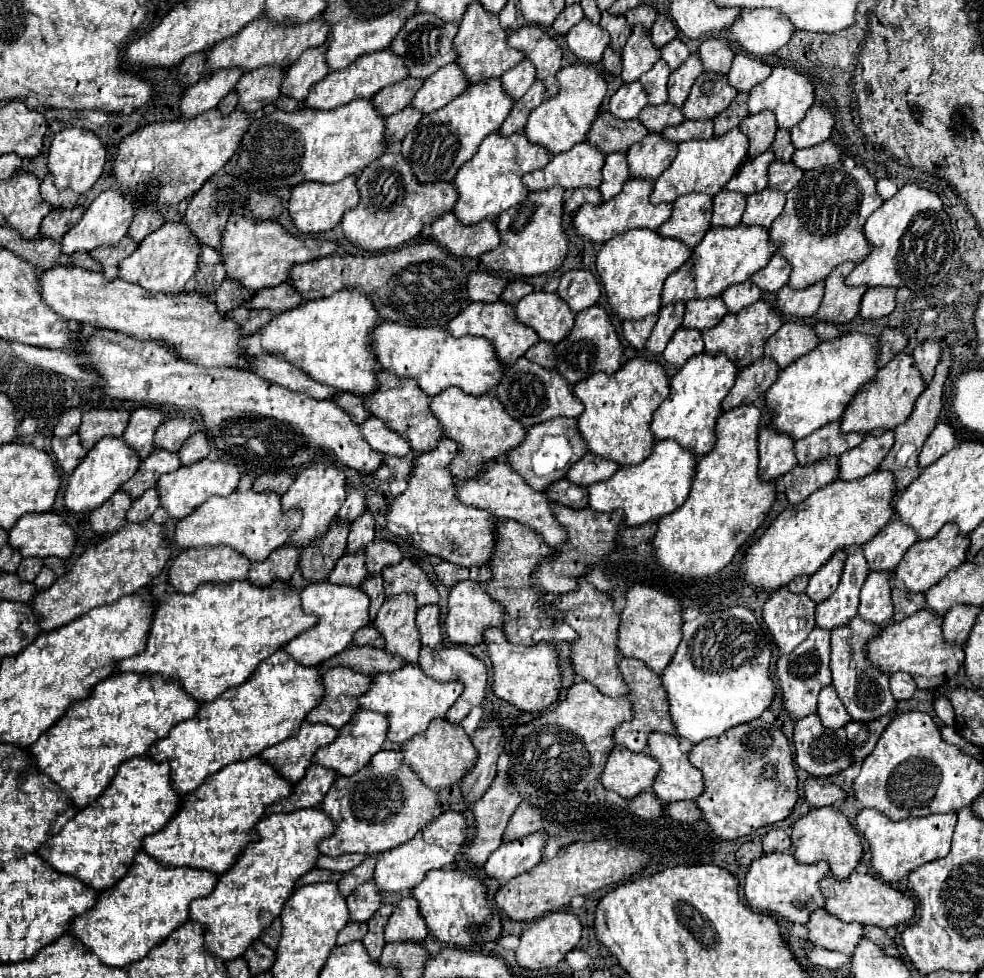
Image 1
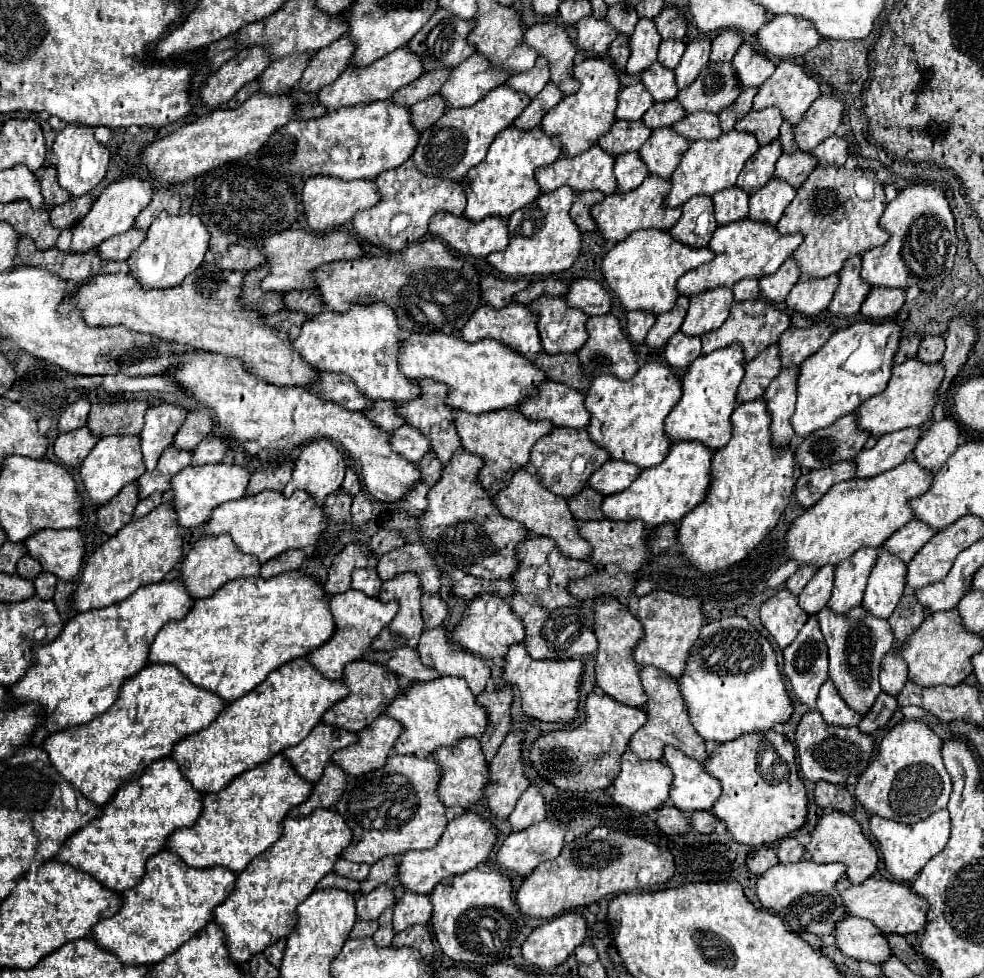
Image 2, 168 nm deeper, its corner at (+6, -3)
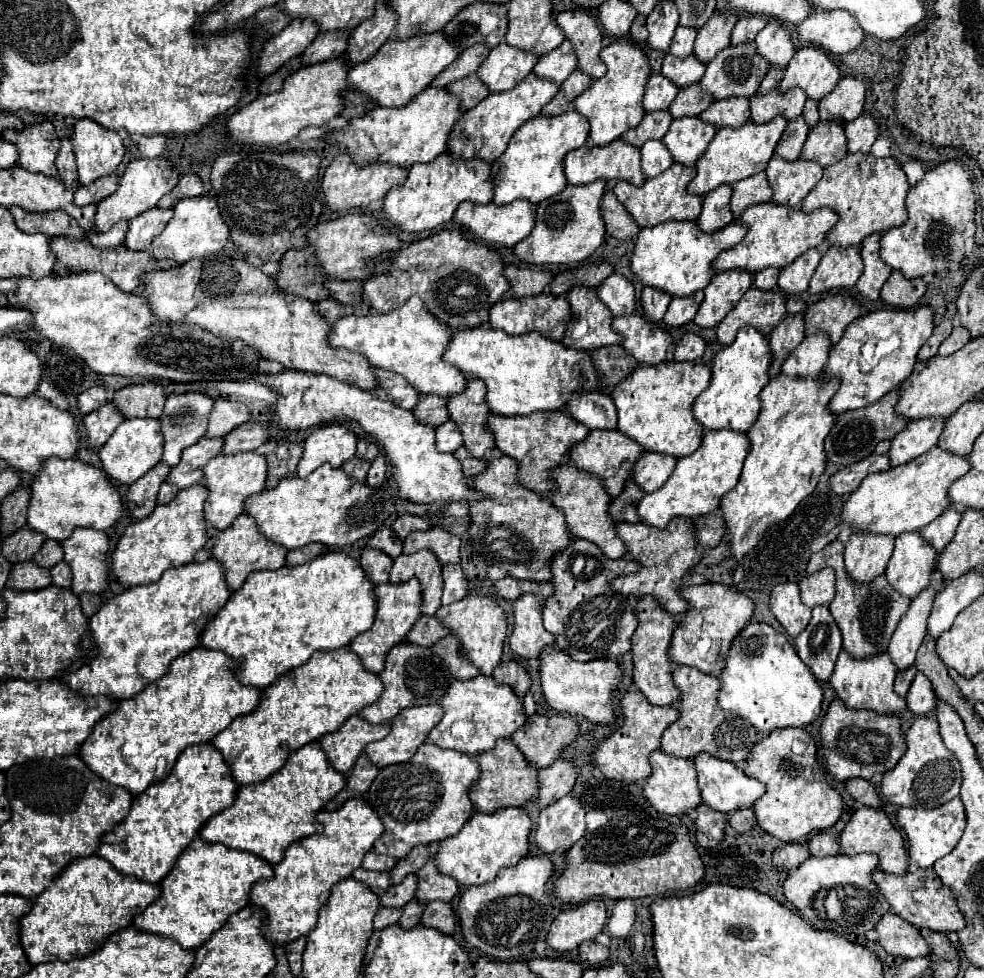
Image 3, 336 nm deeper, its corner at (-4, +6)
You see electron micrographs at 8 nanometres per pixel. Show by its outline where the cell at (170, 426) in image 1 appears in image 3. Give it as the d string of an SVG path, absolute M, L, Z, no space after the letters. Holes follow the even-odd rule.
M217 399L213 413L209 417L209 429L207 437L225 437L239 425L247 423L251 419L249 407L231 401L231 399Z

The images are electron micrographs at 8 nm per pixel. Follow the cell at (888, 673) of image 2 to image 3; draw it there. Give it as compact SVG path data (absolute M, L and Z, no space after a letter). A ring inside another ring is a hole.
M935 579L931 585L927 585L909 605L907 613L901 617L891 643L889 643L889 655L897 663L899 669L907 669L909 665L915 663L915 653L919 645L925 639L927 631L927 617L933 607L935 595L943 589L945 579Z

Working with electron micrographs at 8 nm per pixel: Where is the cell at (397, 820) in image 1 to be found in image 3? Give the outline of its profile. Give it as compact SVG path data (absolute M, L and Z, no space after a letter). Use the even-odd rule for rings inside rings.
M431 743L421 745L413 763L381 769L371 789L365 793L365 799L385 823L385 833L377 839L373 851L403 859L417 845L429 845L457 835L475 813L469 801L469 789L477 785L479 775L479 763L473 757ZM411 769L415 771L411 773Z

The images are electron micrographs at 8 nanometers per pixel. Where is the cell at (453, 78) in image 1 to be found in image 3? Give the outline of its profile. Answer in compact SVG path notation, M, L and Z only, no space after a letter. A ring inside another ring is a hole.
M501 43L491 49L489 57L477 71L477 77L485 81L491 93L509 91L533 71L537 61L539 61L537 55Z

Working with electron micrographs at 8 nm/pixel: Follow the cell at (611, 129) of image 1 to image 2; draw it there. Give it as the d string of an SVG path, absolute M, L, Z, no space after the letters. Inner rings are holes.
M615 120L611 130L603 134L597 144L611 156L629 152L629 150L639 150L639 146L651 136L651 130L643 126L641 120L637 122L627 122L627 120Z

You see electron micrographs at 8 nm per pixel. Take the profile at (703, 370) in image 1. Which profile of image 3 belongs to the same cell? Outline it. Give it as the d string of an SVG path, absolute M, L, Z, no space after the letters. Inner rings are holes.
M747 325L739 329L737 339L715 355L713 367L711 367L713 371L711 385L695 401L695 419L703 425L703 429L705 431L713 431L713 429L749 431L761 411L759 393L769 383L771 363L773 363L773 353L769 347L769 339L763 337L755 327Z

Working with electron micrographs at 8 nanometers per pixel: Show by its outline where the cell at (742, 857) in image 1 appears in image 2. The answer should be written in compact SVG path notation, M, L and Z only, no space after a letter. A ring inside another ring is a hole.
M761 846L747 856L747 870L753 874L763 874L765 870L769 870L775 864L777 864L775 852L769 846Z

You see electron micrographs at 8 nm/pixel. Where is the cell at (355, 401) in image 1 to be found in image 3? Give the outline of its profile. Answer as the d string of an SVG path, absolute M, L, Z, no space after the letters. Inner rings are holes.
M433 393L421 395L421 401L419 401L417 409L413 409L413 413L421 423L439 427L449 421L449 411L447 411L445 403L447 403L447 399L439 397L439 395L433 395Z

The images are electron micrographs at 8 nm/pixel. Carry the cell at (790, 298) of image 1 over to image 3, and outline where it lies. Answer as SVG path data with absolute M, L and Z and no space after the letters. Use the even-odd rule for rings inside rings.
M829 247L827 253L821 257L819 267L811 279L809 291L811 293L825 293L837 289L849 289L857 283L863 273L863 259L861 247Z

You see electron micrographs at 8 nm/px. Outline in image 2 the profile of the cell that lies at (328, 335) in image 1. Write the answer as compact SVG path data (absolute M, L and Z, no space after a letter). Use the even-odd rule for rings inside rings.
M385 302L353 304L347 312L319 312L303 322L301 334L291 340L295 352L315 370L345 374L359 392L371 400L415 398L415 382L397 370L397 350L403 332L395 322L395 314Z

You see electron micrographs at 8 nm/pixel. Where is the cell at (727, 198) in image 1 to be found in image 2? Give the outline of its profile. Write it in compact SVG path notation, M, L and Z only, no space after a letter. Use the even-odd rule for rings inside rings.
M731 186L713 194L713 206L715 206L715 220L719 226L723 226L747 218L749 196L737 186Z

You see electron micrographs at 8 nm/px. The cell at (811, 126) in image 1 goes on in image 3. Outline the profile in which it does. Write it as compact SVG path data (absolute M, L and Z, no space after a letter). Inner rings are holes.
M843 77L839 85L819 101L821 121L853 121L863 113L865 81L859 77Z

